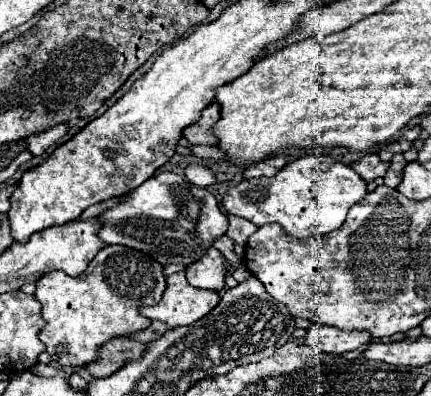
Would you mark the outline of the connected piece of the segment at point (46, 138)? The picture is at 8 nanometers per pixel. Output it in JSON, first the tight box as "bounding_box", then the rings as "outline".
{"bounding_box":[27,122,67,154],"outline":[[[67,122],[63,124],[57,124],[53,128],[47,128],[43,132],[37,132],[37,134],[31,134],[27,138],[27,148],[31,150],[31,154],[43,154],[51,144],[55,144],[61,136],[67,134]]]}

